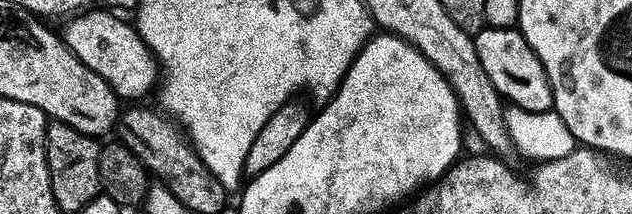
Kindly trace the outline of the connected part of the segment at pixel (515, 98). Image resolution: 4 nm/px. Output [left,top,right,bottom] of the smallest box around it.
[476,28,554,113]

